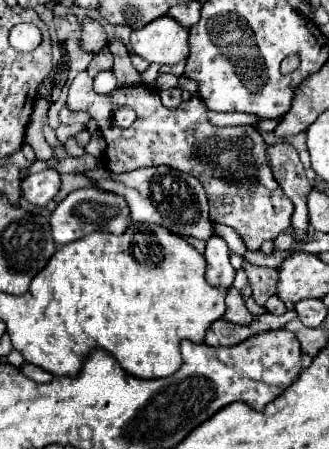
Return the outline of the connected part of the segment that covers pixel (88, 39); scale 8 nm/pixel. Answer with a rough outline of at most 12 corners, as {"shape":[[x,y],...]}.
{"shape":[[96,19],[82,25],[80,47],[98,53],[108,43],[104,27]]}

